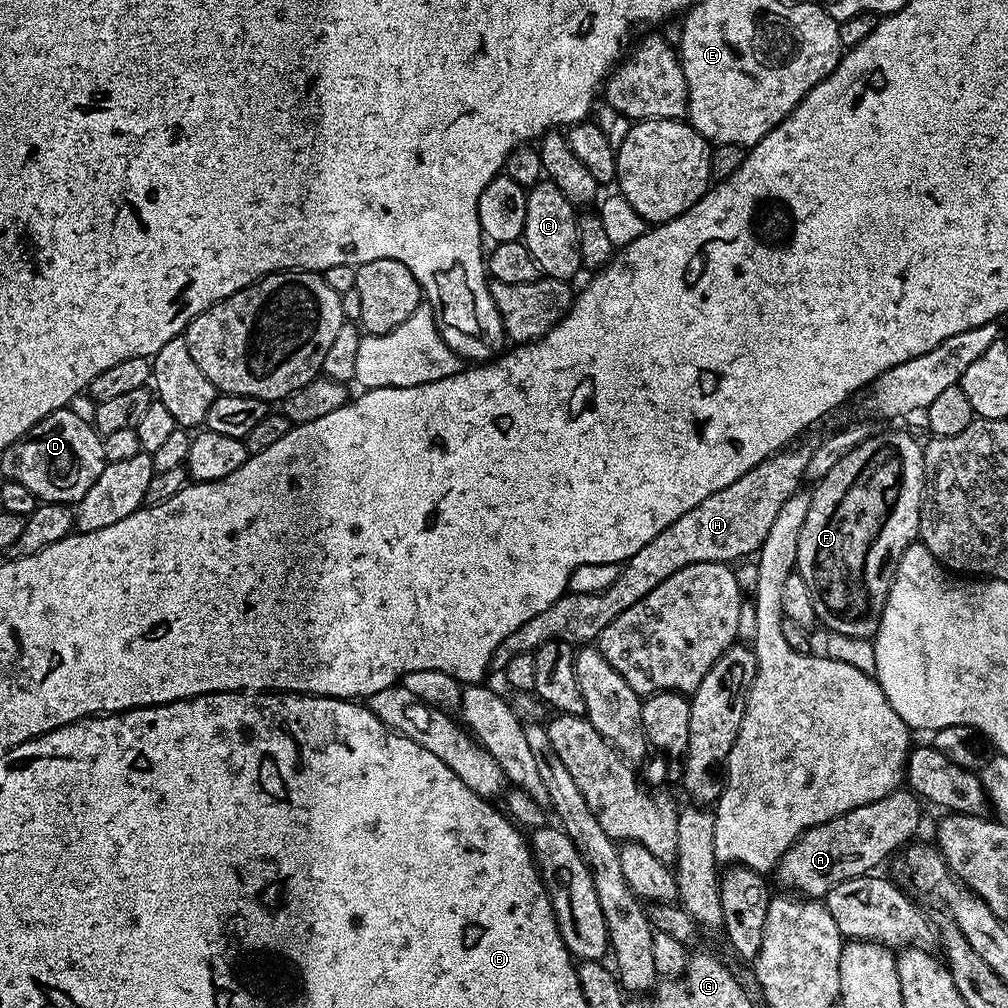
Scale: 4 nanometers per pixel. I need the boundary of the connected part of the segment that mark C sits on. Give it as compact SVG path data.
M547 178L540 179L534 187L527 189L527 194L524 245L530 254L534 254L534 262L538 262L543 275L555 280L575 281L575 276L582 272L576 233L577 209L568 201L566 194L562 194L562 190L558 190L558 186Z

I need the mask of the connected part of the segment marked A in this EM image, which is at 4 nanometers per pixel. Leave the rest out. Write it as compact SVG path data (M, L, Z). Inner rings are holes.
M897 790L878 802L855 807L838 818L805 828L776 865L774 876L788 887L785 889L795 890L801 897L824 898L836 884L871 873L897 847L898 850L909 843L920 824L921 807L915 793Z

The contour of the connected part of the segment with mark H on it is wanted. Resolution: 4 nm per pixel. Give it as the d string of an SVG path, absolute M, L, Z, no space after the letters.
M789 446L779 452L773 452L762 462L758 462L758 466L754 466L754 470L742 474L742 478L738 478L738 482L730 482L730 486L718 490L718 494L710 494L710 498L702 498L702 502L698 502L698 506L694 510L686 510L686 514L682 514L682 518L678 518L678 522L670 522L670 526L666 526L666 530L662 530L662 534L658 534L658 538L646 542L646 546L642 546L642 550L638 550L638 554L634 554L631 560L617 571L614 582L610 586L603 588L600 592L569 590L558 598L558 602L554 602L554 606L546 606L546 610L542 610L542 614L534 614L534 618L530 618L530 622L522 622L522 626L518 626L518 630L514 630L514 634L502 638L498 650L494 650L491 671L496 674L503 673L506 662L510 662L510 658L515 658L517 654L535 652L546 642L561 640L573 646L588 646L599 641L602 630L606 630L606 626L610 626L610 622L614 622L614 618L618 618L618 614L622 614L622 610L630 610L630 606L634 606L634 602L642 602L642 598L646 598L646 594L650 594L650 590L654 590L654 586L662 586L662 582L666 582L666 578L670 578L670 574L674 574L686 566L698 562L718 562L731 565L732 560L740 562L745 558L755 557L760 551L762 542L766 542L766 534L770 534L770 526L773 524L774 518L778 518L782 506L786 506L786 502L790 502L790 498L795 492L801 491L803 484L800 483L805 483L807 464L811 460L813 449L796 447Z

